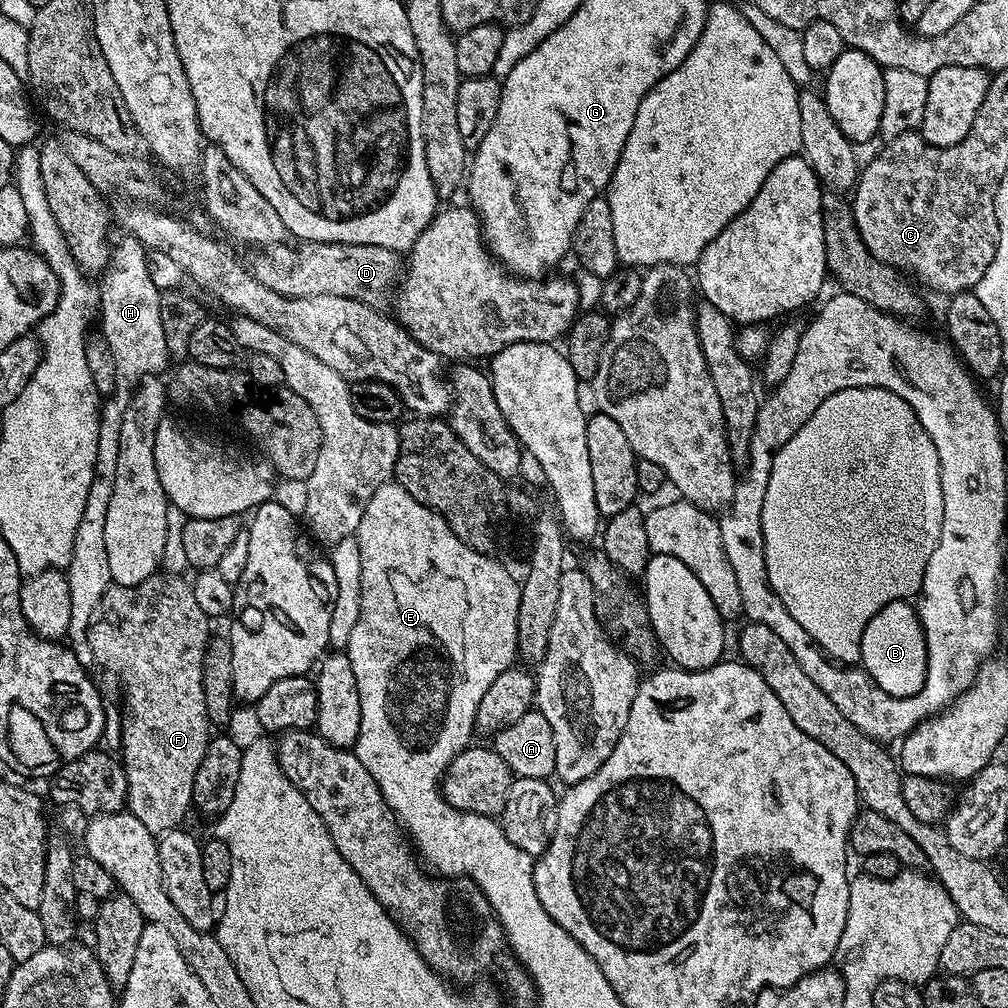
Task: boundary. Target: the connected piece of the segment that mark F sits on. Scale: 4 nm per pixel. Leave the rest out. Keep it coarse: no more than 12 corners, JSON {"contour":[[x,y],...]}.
{"contour":[[164,571],[109,586],[126,808],[153,834],[193,807],[210,739],[210,620]]}

